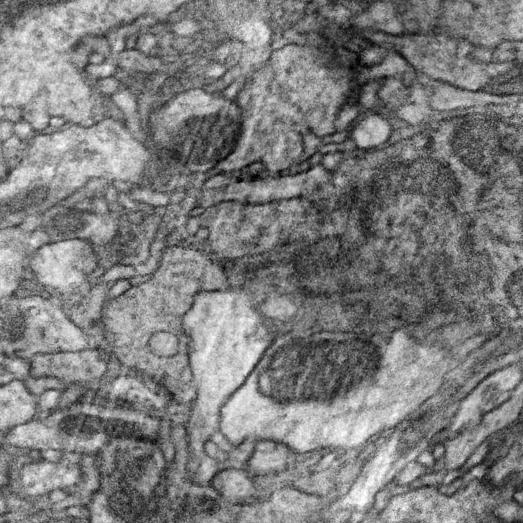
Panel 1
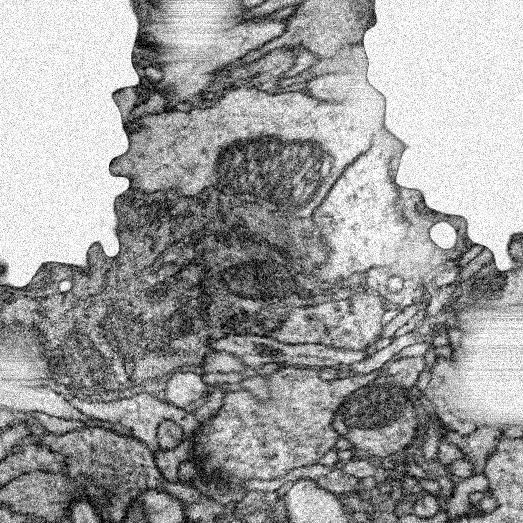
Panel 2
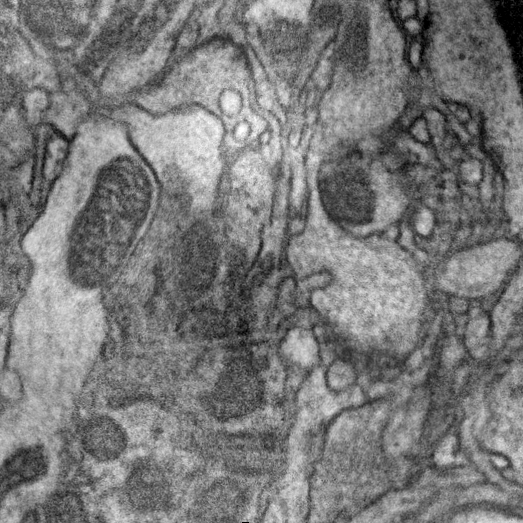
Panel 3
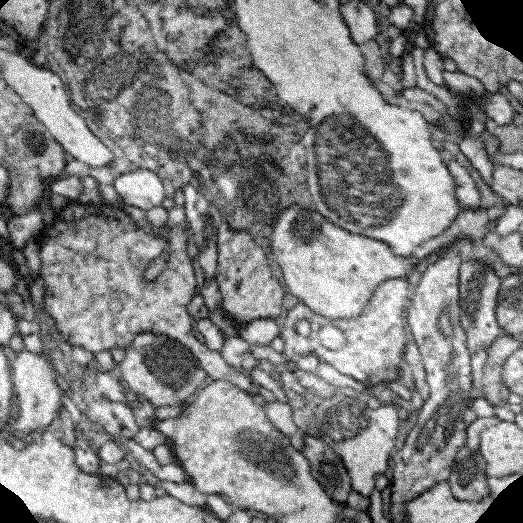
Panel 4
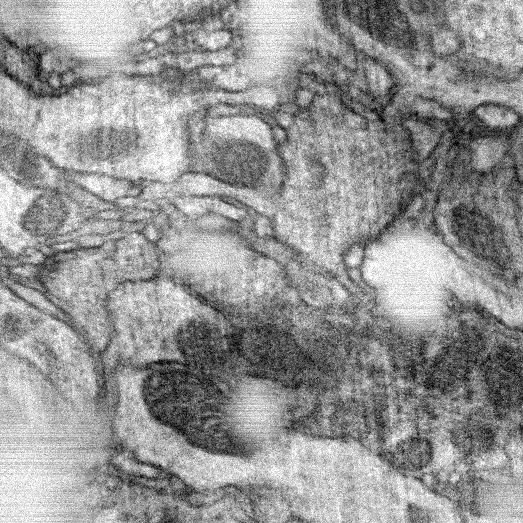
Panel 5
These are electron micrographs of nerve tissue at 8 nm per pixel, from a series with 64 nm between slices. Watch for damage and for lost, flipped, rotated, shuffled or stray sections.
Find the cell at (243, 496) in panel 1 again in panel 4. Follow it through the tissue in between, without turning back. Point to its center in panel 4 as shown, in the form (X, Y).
(512, 218)

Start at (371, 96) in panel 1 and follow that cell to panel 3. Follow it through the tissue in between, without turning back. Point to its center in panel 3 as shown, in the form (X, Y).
(327, 406)

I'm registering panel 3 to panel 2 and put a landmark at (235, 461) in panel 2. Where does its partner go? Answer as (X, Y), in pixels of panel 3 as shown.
(384, 320)

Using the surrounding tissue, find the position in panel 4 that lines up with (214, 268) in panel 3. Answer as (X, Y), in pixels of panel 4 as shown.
(244, 206)

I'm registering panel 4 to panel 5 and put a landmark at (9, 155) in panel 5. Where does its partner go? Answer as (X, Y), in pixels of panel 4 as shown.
(338, 496)

